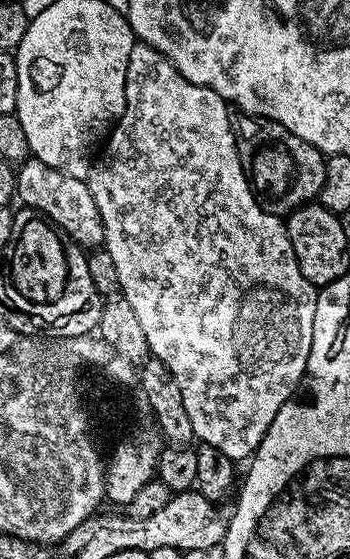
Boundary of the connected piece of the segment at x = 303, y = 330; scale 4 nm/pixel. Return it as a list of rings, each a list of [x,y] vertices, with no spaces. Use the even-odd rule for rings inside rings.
[[[145,44],[134,45],[132,56],[128,56],[126,107],[105,139],[104,149],[101,151],[102,162],[95,161],[90,167],[88,185],[92,200],[96,200],[96,208],[100,212],[104,228],[104,248],[112,256],[112,264],[116,264],[121,297],[132,304],[132,312],[136,312],[136,320],[140,320],[144,336],[148,336],[150,354],[160,359],[168,372],[176,376],[176,384],[180,384],[180,397],[185,411],[188,412],[188,421],[192,424],[195,439],[199,443],[212,445],[233,460],[246,460],[257,450],[272,420],[276,420],[276,412],[280,412],[289,398],[295,397],[300,383],[306,377],[318,290],[308,280],[304,280],[304,272],[300,272],[296,252],[292,252],[292,240],[288,240],[285,221],[279,215],[262,209],[262,205],[254,197],[250,179],[244,169],[244,158],[238,155],[238,146],[234,143],[234,130],[230,127],[230,114],[226,109],[228,103],[225,98],[221,98],[207,86],[192,84],[160,51]]]

